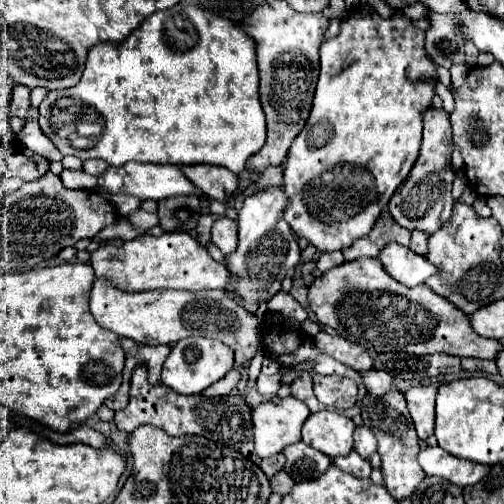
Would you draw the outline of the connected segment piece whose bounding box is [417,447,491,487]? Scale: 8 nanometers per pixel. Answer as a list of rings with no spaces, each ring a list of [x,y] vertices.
[[[425,447],[419,451],[419,465],[427,475],[443,477],[459,487],[475,485],[481,481],[491,467],[483,467],[481,463],[471,463],[467,459],[459,459],[441,447]]]

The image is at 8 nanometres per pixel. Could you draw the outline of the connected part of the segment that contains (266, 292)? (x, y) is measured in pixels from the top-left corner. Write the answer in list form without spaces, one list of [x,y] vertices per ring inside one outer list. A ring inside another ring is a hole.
[[[265,187],[243,199],[239,209],[239,247],[235,253],[227,255],[229,271],[239,275],[241,281],[231,293],[249,303],[269,301],[281,289],[281,281],[287,269],[295,269],[301,257],[301,249],[293,237],[291,227],[283,219],[283,211],[289,203],[289,197],[281,187]]]

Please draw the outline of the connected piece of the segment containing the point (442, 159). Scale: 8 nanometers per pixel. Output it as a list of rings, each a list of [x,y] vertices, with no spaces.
[[[429,107],[423,111],[423,141],[419,149],[419,157],[409,171],[407,179],[399,185],[399,191],[391,197],[389,211],[393,219],[405,227],[405,229],[419,229],[425,233],[435,233],[441,229],[445,221],[441,221],[443,213],[451,213],[453,207],[453,197],[451,197],[451,183],[455,179],[453,167],[451,167],[451,125],[449,125],[449,115],[443,109]]]

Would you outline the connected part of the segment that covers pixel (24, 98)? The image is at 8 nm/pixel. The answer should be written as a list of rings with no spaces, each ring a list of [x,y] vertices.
[[[15,85],[13,97],[11,97],[11,115],[21,117],[21,119],[27,117],[27,111],[29,111],[29,107],[31,107],[29,95],[31,95],[31,89],[27,89],[27,87],[23,87],[23,85]]]

